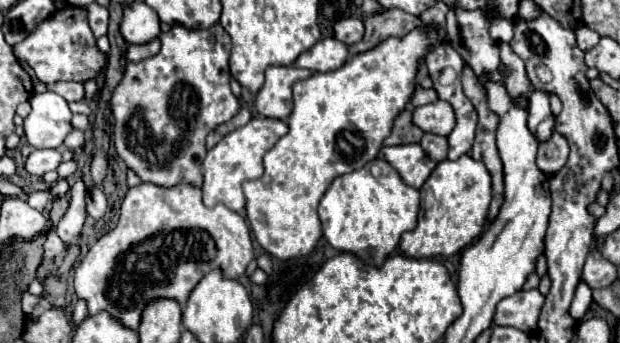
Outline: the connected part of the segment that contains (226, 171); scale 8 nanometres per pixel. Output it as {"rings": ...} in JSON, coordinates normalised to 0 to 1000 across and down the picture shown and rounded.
{"rings":[[[405,344],[392,373],[369,385],[347,431],[340,431],[327,466],[327,595],[363,595],[385,618],[395,606],[395,571],[389,536],[424,507],[424,455],[444,414],[463,391],[463,362],[444,344]]]}

